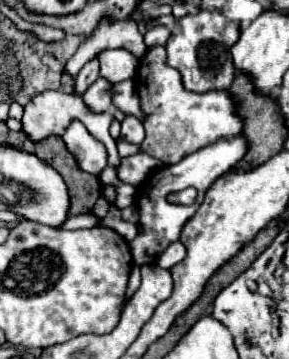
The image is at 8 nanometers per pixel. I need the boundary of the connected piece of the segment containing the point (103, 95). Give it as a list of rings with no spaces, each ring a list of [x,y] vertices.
[[[97,79],[83,95],[83,103],[93,111],[93,113],[105,113],[111,105],[109,101],[109,81],[107,79]]]

